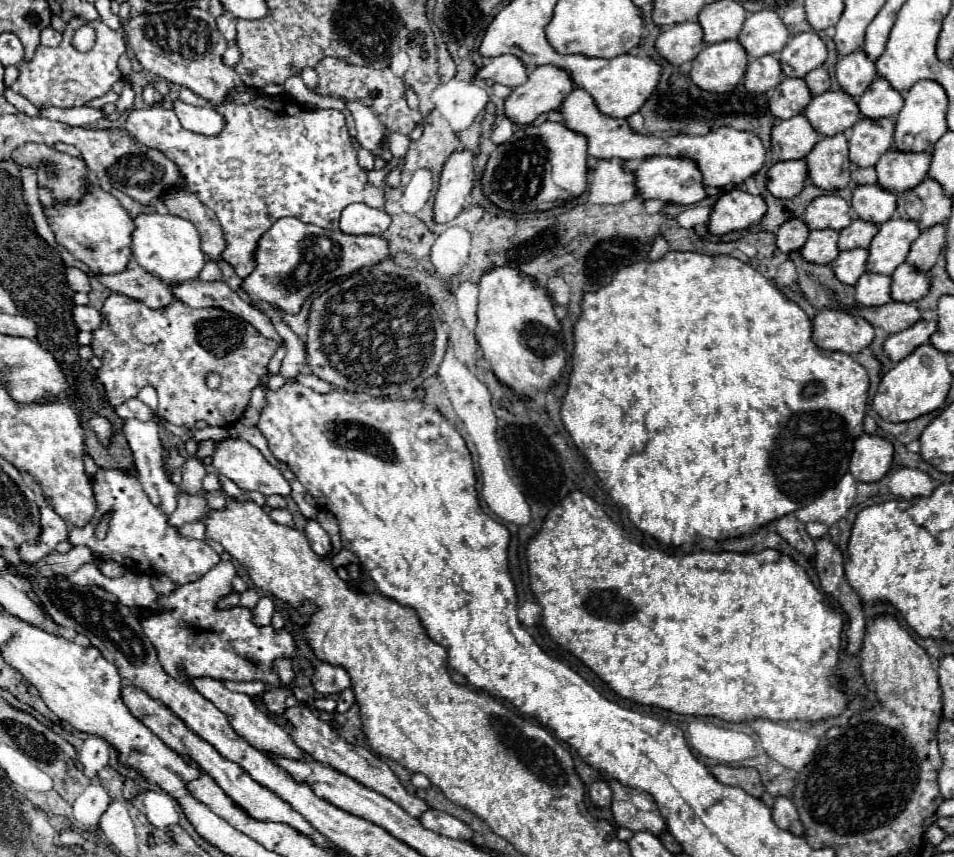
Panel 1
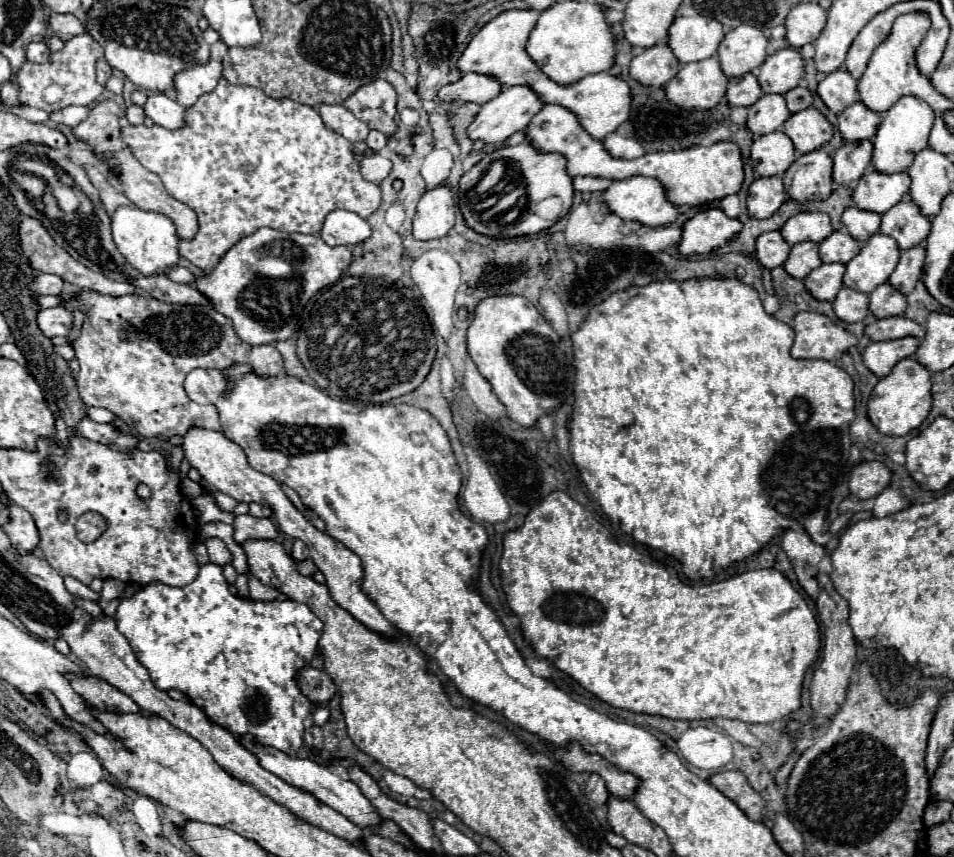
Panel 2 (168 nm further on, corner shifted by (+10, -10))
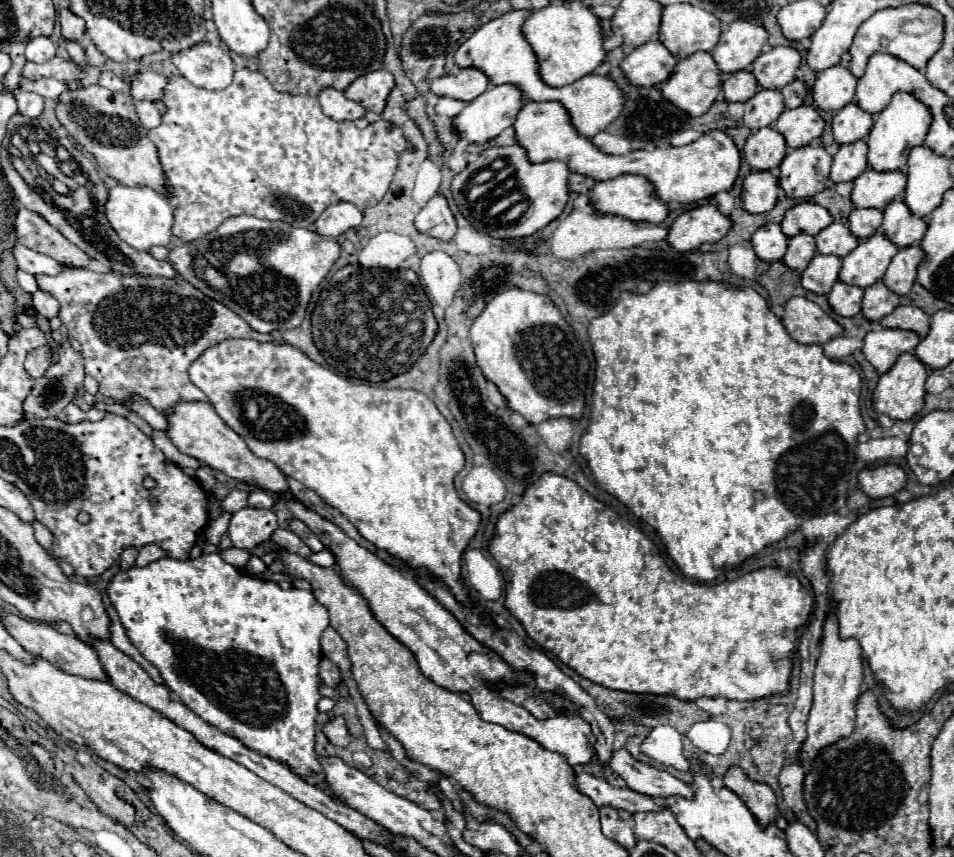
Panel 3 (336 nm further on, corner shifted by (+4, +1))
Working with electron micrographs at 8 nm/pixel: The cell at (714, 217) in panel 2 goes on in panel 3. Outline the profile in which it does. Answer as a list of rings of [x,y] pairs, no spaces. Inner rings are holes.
[[[706,204],[680,214],[670,226],[666,242],[678,252],[690,252],[704,242],[714,244],[722,240],[730,226],[732,222],[728,222],[728,216],[724,216],[714,204]]]

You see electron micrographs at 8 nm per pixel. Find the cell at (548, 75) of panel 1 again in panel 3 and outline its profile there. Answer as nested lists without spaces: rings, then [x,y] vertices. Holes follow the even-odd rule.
[[[512,84],[488,86],[488,90],[484,94],[474,98],[472,102],[468,102],[466,108],[454,118],[454,128],[462,140],[466,140],[470,144],[486,144],[486,142],[494,140],[502,130],[512,126],[520,106],[524,106],[524,100],[522,100],[520,90],[516,90],[516,86],[512,86]]]

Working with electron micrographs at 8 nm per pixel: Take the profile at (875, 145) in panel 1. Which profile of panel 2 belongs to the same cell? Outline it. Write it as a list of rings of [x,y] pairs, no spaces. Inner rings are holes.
[[[872,141],[844,143],[834,155],[834,181],[840,185],[850,185],[862,177],[866,167],[872,163]]]

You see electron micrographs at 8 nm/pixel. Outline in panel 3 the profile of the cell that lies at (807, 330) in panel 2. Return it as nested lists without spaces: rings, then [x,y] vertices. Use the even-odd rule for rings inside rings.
[[[790,298],[784,304],[782,324],[798,344],[826,344],[842,334],[842,326],[806,298]]]

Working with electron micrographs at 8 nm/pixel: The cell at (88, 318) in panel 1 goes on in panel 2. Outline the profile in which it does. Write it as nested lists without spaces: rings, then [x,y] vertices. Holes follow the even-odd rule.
[[[64,307],[42,309],[38,313],[38,327],[42,329],[42,333],[46,333],[46,337],[76,335],[72,313],[68,309],[64,309]]]

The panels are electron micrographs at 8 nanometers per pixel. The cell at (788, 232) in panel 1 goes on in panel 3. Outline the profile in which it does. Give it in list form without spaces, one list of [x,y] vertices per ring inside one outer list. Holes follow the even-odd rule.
[[[768,224],[752,234],[752,248],[760,260],[776,262],[782,260],[784,250],[788,248],[788,238],[782,234],[780,224]]]

